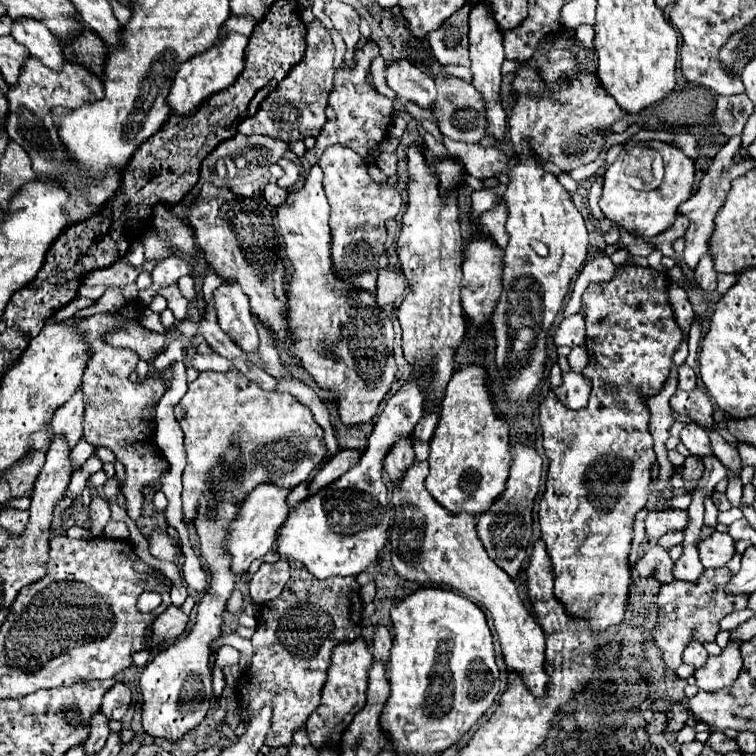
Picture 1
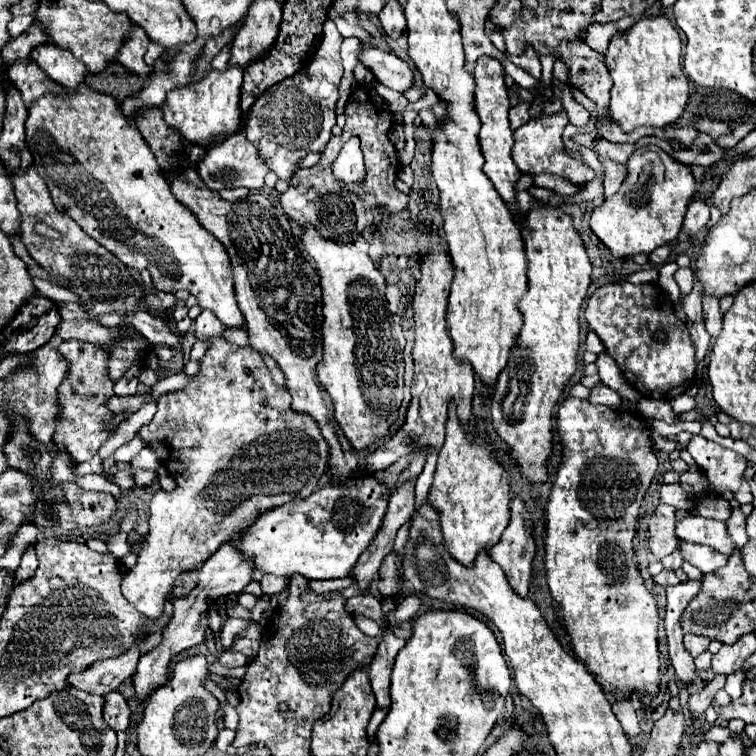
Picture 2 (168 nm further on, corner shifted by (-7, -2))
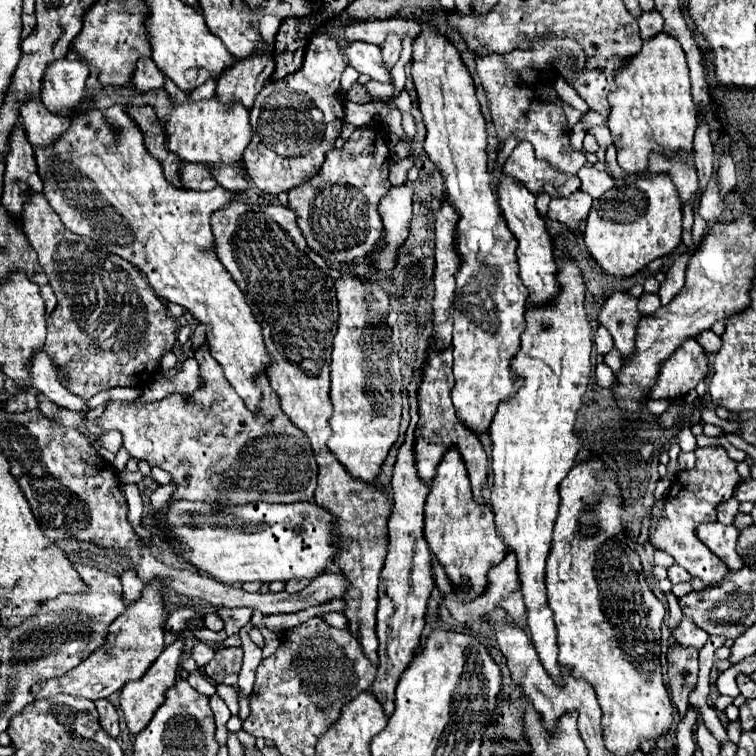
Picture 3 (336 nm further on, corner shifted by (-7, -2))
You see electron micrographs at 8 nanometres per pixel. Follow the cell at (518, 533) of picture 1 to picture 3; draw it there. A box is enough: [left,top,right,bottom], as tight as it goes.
[444,550,526,622]

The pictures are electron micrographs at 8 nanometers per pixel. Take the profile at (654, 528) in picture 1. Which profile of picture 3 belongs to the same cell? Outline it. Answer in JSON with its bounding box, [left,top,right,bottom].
[696,522,742,570]

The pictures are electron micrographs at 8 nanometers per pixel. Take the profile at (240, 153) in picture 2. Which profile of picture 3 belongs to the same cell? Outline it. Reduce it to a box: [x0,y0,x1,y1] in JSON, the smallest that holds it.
[180,162,218,192]

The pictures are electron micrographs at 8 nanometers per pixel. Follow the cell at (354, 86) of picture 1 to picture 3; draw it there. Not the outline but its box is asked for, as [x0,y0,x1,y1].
[288,122,390,264]

